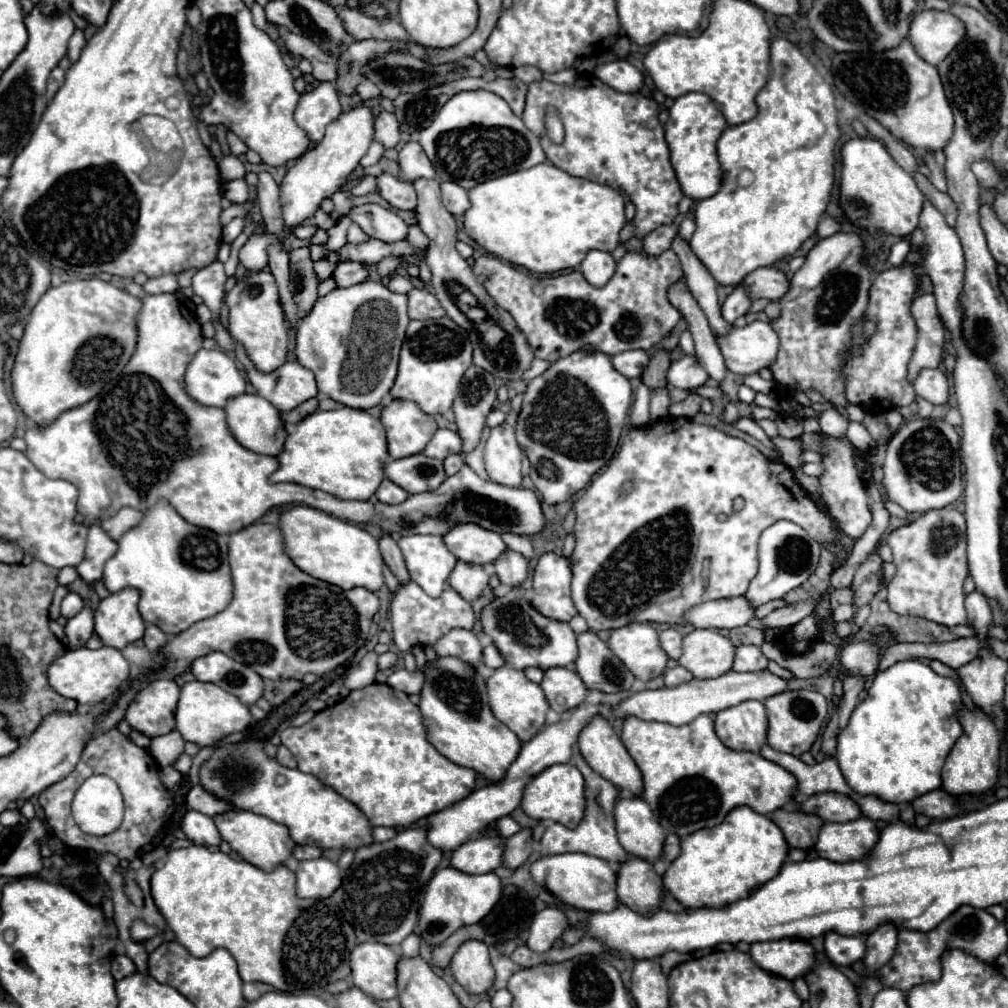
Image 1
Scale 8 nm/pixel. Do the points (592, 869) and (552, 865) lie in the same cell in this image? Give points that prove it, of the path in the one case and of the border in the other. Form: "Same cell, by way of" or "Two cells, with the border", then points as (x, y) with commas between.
Same cell, by way of (573, 864)

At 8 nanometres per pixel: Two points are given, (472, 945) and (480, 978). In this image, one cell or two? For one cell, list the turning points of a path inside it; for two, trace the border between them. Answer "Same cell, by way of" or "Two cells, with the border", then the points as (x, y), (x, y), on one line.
Same cell, by way of (476, 962)

